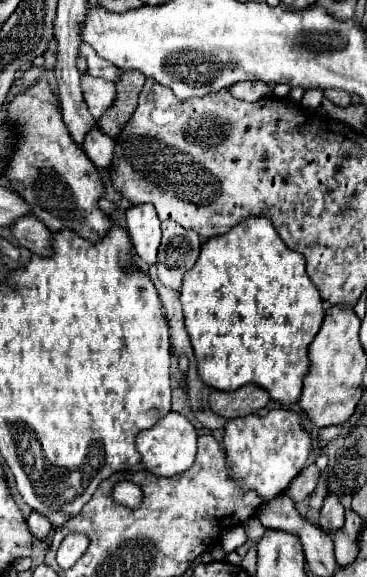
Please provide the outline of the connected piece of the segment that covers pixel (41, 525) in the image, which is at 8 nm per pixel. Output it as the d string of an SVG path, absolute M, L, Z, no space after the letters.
M31 512L31 516L29 516L27 524L29 524L29 530L33 532L33 536L35 536L37 540L45 542L45 540L49 538L49 532L51 532L51 522L49 522L43 514L39 514L39 512Z

